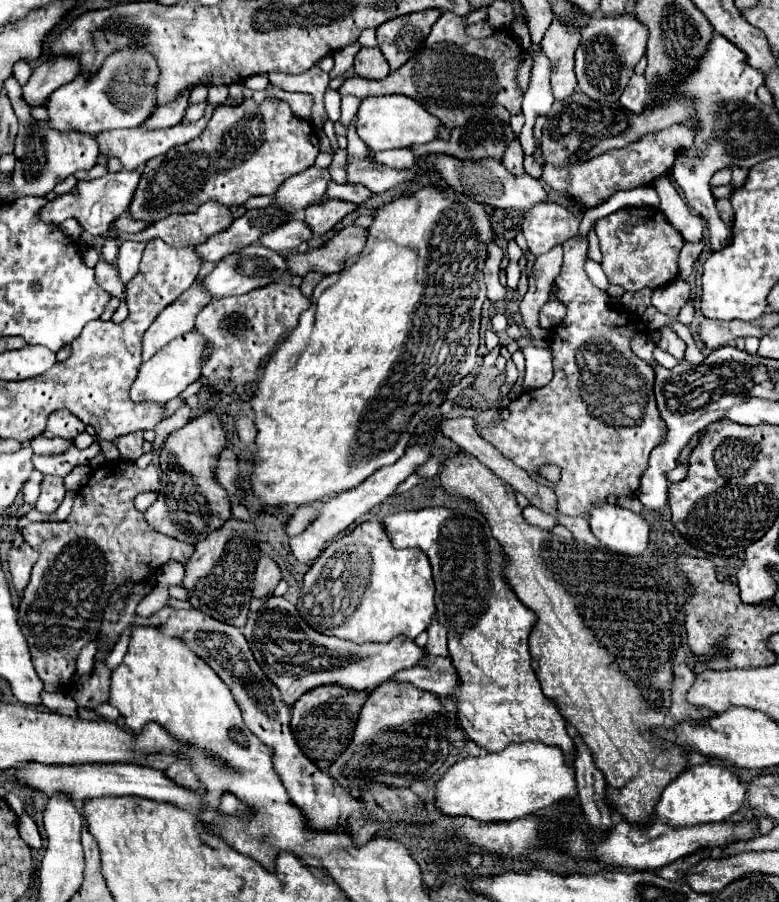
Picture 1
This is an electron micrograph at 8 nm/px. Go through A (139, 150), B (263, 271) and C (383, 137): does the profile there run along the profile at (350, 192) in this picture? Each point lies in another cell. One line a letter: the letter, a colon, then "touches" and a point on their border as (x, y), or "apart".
A: apart
B: apart
C: apart

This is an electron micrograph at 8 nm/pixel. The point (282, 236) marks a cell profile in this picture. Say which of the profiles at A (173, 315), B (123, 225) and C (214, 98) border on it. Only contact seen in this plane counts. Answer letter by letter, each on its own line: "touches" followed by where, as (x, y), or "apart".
A: apart
B: apart
C: apart

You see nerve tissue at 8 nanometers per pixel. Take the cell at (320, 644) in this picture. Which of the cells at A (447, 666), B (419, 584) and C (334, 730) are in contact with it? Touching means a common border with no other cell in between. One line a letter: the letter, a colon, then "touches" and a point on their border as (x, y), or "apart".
A: touches (409, 667)
B: touches (344, 638)
C: touches (331, 683)

